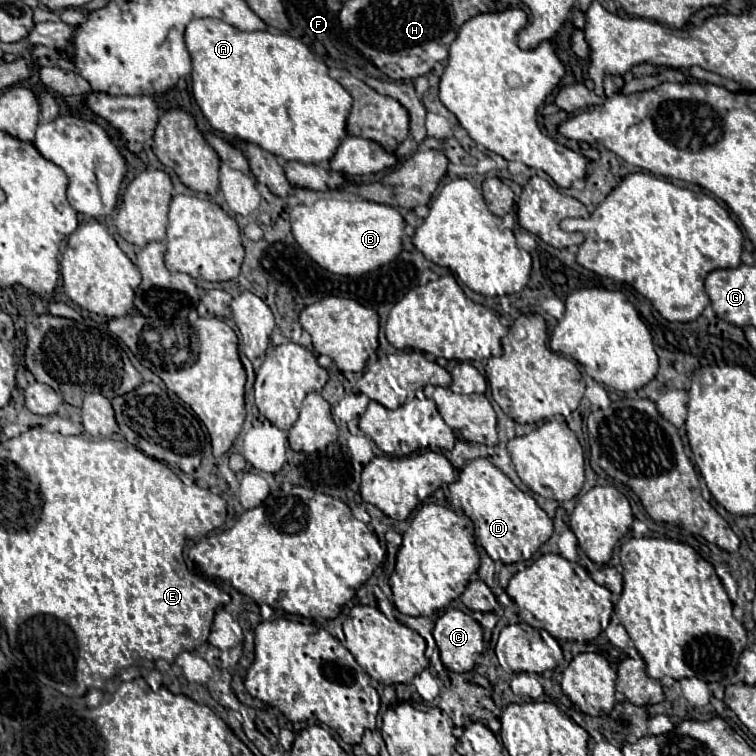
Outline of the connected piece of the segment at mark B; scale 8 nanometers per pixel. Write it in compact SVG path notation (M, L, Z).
M297 189L299 206L291 210L291 230L295 230L297 244L325 270L341 276L361 276L389 264L401 252L401 238L405 220L397 208L367 200L321 200L324 192Z

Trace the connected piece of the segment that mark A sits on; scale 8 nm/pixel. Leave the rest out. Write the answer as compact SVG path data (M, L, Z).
M197 18L187 26L185 44L193 60L191 84L195 100L215 130L257 144L283 160L297 160L303 164L331 160L337 146L347 138L345 122L353 98L329 76L325 62L317 60L301 40L289 34L243 32L217 18Z

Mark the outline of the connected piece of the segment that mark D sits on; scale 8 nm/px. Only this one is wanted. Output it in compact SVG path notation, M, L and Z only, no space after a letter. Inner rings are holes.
M475 458L467 462L459 470L459 476L449 490L453 498L459 498L463 512L473 520L475 536L493 560L501 560L503 564L529 560L553 534L553 524L545 510L541 510L529 494L521 492L487 458Z

